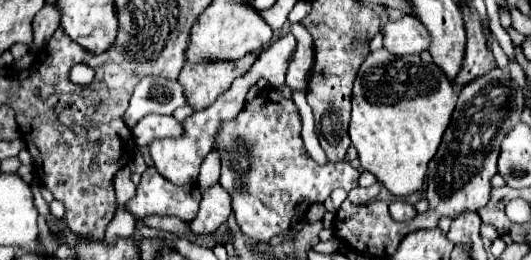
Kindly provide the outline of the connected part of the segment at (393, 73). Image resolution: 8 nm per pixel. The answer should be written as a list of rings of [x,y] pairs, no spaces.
[[[384,49],[374,51],[360,65],[352,91],[352,119],[350,119],[350,139],[358,149],[360,163],[370,171],[392,195],[406,197],[422,189],[426,169],[430,159],[436,155],[440,139],[450,123],[452,111],[456,107],[458,93],[444,75],[444,71],[434,63],[424,63],[418,55],[392,55]]]

